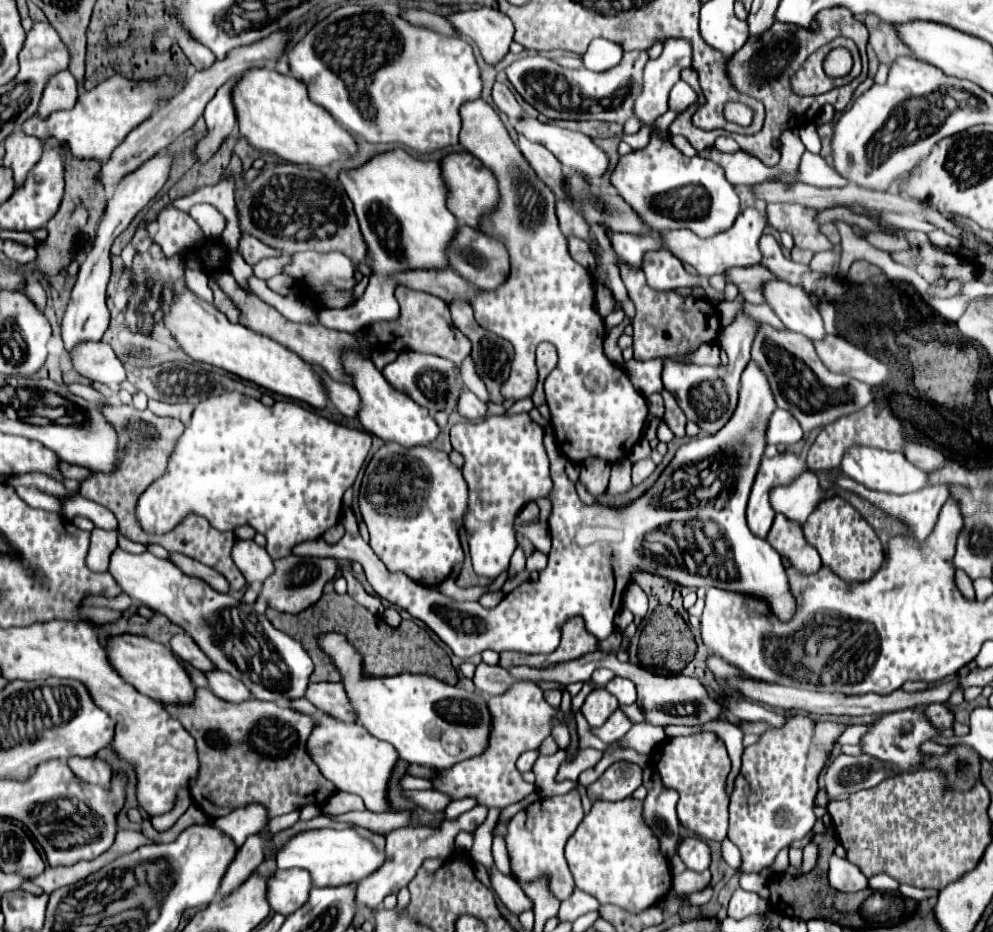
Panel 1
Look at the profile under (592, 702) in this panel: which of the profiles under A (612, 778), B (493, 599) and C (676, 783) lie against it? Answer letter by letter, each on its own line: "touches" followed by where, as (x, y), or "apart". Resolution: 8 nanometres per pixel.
A: apart
B: apart
C: apart

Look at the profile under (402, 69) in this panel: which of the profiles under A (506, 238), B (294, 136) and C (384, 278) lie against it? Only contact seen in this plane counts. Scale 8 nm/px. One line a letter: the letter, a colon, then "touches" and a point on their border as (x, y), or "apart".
A: touches (460, 117)
B: touches (322, 107)
C: touches (402, 147)

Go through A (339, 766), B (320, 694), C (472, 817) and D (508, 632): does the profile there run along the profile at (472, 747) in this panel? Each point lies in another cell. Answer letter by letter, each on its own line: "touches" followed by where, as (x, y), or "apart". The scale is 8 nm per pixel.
A: touches (378, 737)
B: touches (349, 700)
C: apart
D: apart

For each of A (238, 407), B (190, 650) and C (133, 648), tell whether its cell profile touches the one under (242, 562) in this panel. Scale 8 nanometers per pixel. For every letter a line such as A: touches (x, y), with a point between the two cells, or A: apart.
A: touches (268, 553)
B: apart
C: apart

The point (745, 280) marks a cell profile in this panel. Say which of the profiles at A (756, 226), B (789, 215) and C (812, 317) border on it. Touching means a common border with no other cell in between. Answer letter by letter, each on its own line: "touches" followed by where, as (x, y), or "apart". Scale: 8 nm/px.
A: touches (740, 266)
B: apart
C: touches (762, 289)

